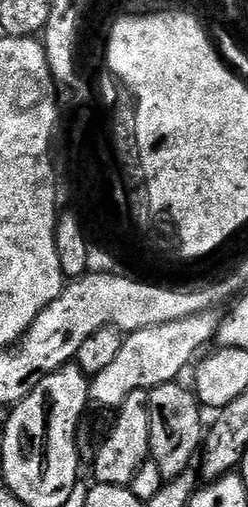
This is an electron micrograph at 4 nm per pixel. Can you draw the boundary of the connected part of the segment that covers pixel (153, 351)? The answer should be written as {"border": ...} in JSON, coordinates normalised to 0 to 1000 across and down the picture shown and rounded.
{"border":[[[851,613],[774,621],[758,629],[710,629],[710,637],[645,637],[645,645],[581,645],[544,657],[504,659],[484,700],[468,700],[464,712],[431,728],[403,732],[403,740],[371,746],[367,793],[411,807],[468,811],[492,801],[500,787],[516,787],[516,779],[548,771],[601,771],[681,751],[718,751],[750,718],[766,710],[778,714],[819,694],[815,680],[867,667],[883,631],[883,619]]]}

